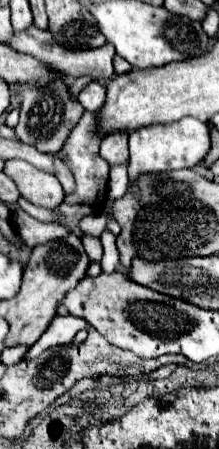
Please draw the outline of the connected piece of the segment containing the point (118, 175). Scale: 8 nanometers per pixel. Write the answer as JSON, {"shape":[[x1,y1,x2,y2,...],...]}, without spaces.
{"shape":[[117,164,111,168,111,176,109,176,109,192,107,198,113,202,117,198,121,198,127,188,129,188,129,178,127,178,127,164]]}

